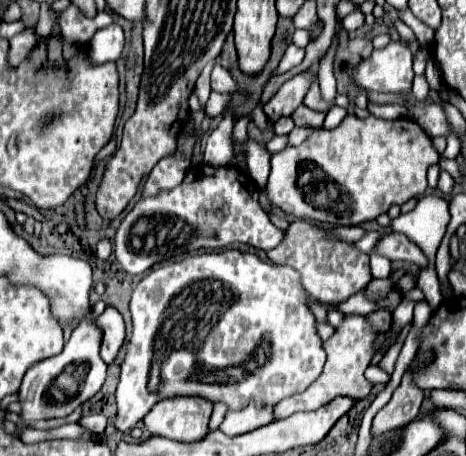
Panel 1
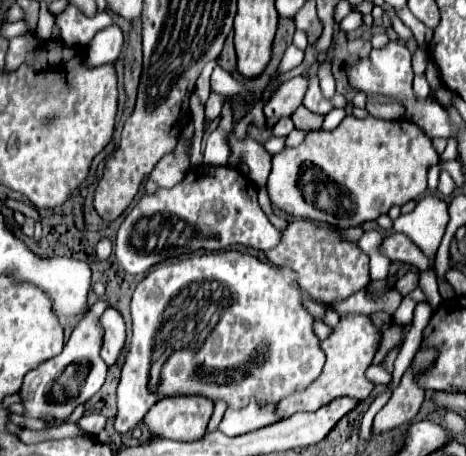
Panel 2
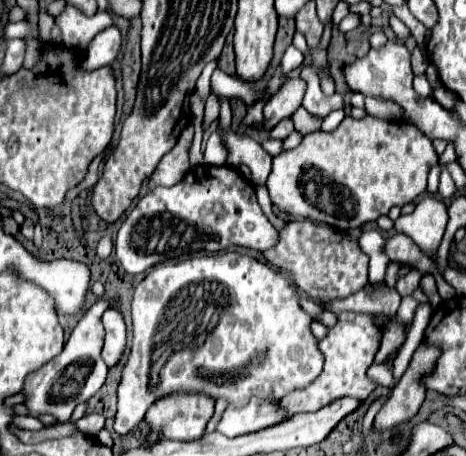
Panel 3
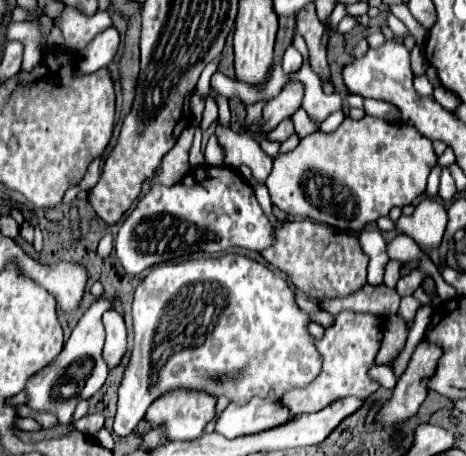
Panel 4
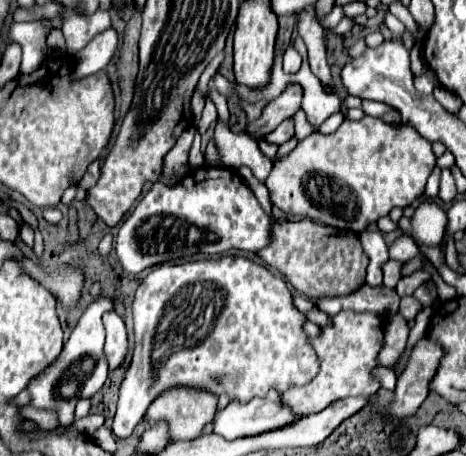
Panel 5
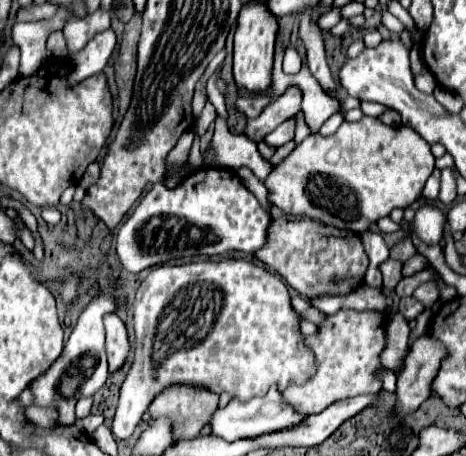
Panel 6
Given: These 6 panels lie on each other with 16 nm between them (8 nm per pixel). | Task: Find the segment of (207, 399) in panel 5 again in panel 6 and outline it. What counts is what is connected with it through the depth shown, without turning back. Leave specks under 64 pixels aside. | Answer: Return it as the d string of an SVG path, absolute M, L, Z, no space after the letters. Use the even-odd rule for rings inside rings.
M176 384L176 388L166 388L152 400L150 414L152 420L166 416L174 422L176 436L182 440L196 438L208 418L218 408L218 396L214 392L204 392L204 388L188 388L186 384Z

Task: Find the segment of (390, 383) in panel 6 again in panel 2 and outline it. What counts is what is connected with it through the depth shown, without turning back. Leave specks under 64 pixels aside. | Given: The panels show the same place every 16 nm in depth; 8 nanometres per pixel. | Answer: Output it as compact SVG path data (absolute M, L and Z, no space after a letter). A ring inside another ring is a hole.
M372 364L366 370L366 377L375 384L388 386L392 381L392 374L389 373L383 366Z

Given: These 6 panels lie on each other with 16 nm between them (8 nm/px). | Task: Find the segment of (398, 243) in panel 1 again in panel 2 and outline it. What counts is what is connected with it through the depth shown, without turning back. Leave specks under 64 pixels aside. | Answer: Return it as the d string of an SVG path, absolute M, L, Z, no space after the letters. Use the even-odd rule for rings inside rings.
M392 234L392 236L384 238L382 252L392 262L408 262L408 264L414 264L420 272L434 268L432 262L430 262L430 258L424 256L424 252L416 244L412 244L412 240L408 240L408 236L404 236L404 234Z

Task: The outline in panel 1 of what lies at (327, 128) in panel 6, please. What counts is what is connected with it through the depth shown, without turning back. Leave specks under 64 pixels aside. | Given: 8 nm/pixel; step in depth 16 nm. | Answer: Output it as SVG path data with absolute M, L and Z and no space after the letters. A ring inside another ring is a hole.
M332 106L330 108L330 112L326 114L326 120L324 120L324 128L336 128L342 120L344 120L344 116L346 116L346 110L344 108L338 108L338 106Z

